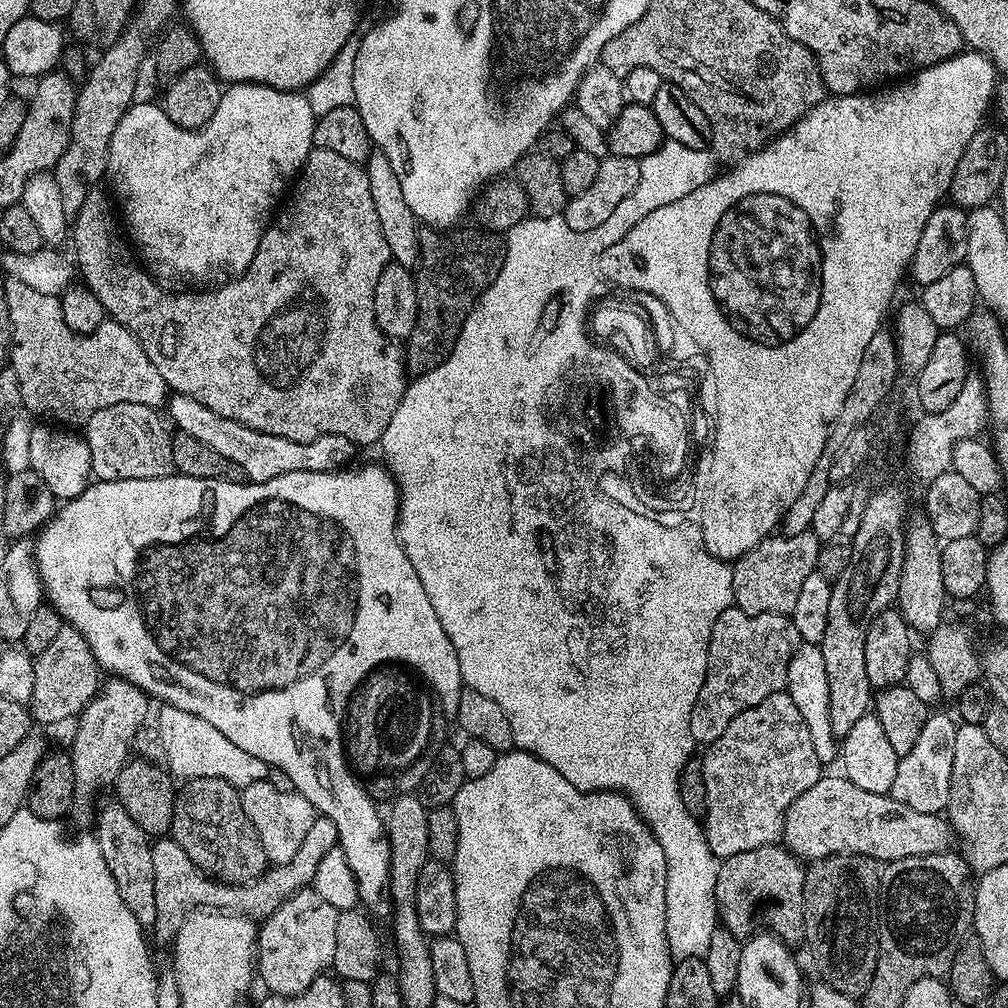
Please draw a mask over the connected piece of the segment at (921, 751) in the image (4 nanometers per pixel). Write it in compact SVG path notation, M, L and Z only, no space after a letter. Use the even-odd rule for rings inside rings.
M933 711L922 726L922 734L918 734L918 742L914 742L914 750L898 759L898 770L890 794L898 802L910 806L910 810L940 814L948 807L954 770L954 734L958 727L957 721L949 716Z

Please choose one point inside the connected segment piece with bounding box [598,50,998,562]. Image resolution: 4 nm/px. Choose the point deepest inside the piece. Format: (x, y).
(781, 271)

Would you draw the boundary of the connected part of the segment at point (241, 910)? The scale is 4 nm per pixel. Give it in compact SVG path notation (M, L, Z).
M317 815L314 826L306 833L302 846L298 846L298 854L290 858L290 862L269 867L257 880L249 884L224 884L207 876L190 858L186 850L178 846L171 838L160 838L151 845L153 856L153 884L157 918L154 925L156 936L160 940L175 941L176 932L189 912L197 910L219 910L248 917L253 922L263 922L282 902L286 902L296 892L309 887L315 878L318 864L327 851L338 844L334 822L330 818Z

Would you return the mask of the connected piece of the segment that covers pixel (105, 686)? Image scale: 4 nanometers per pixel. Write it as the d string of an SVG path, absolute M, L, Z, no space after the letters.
M108 678L101 683L93 698L80 711L76 724L76 737L72 740L70 755L74 766L76 800L88 804L103 788L111 789L122 766L128 763L128 743L140 732L148 716L150 697L128 680Z

